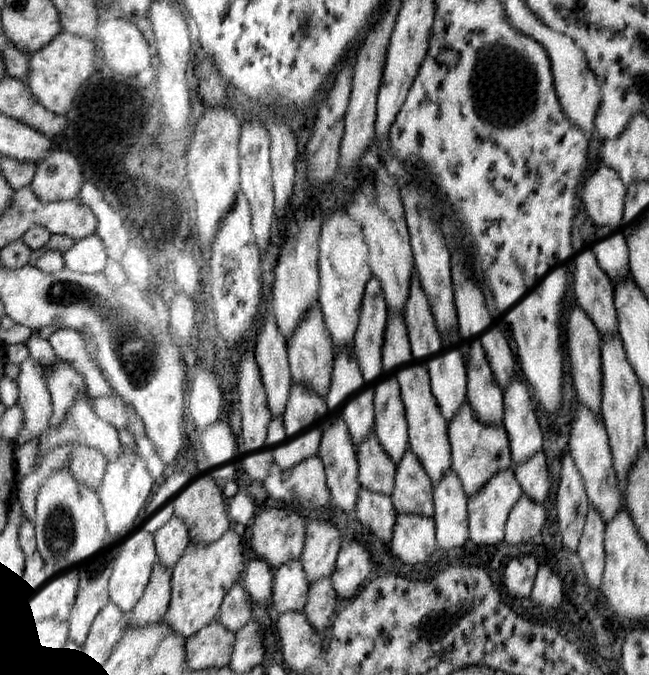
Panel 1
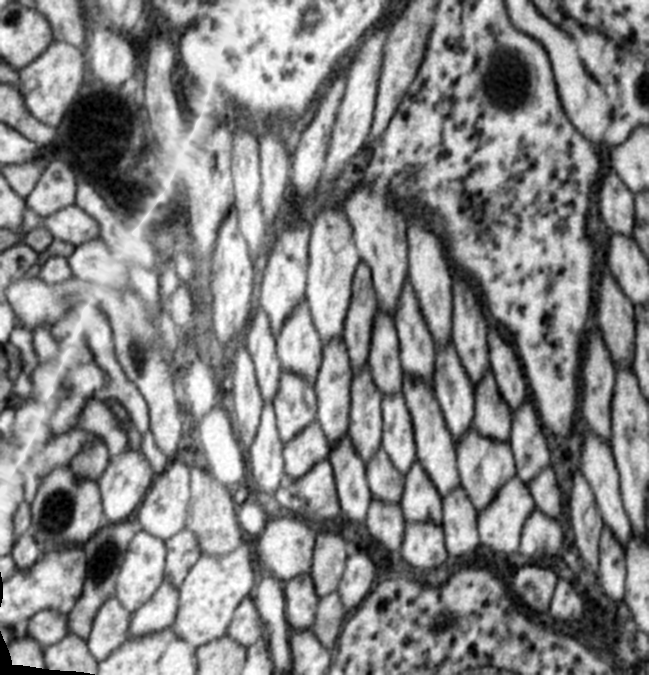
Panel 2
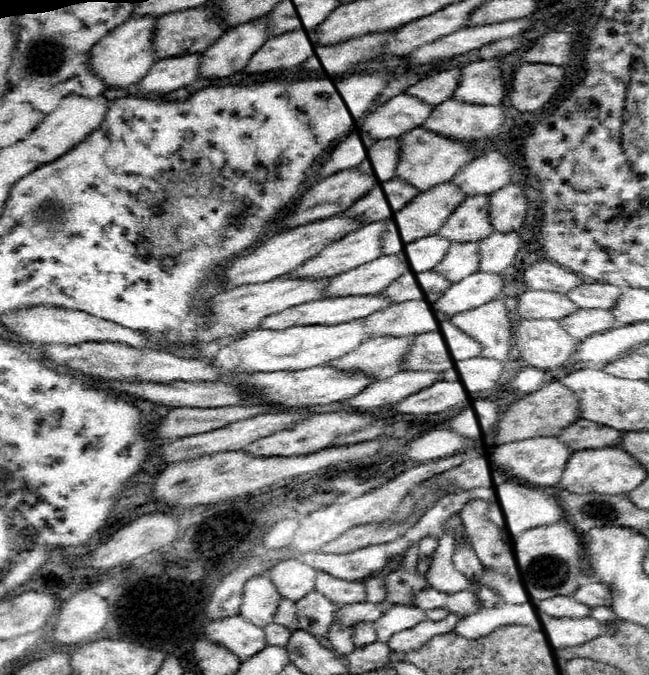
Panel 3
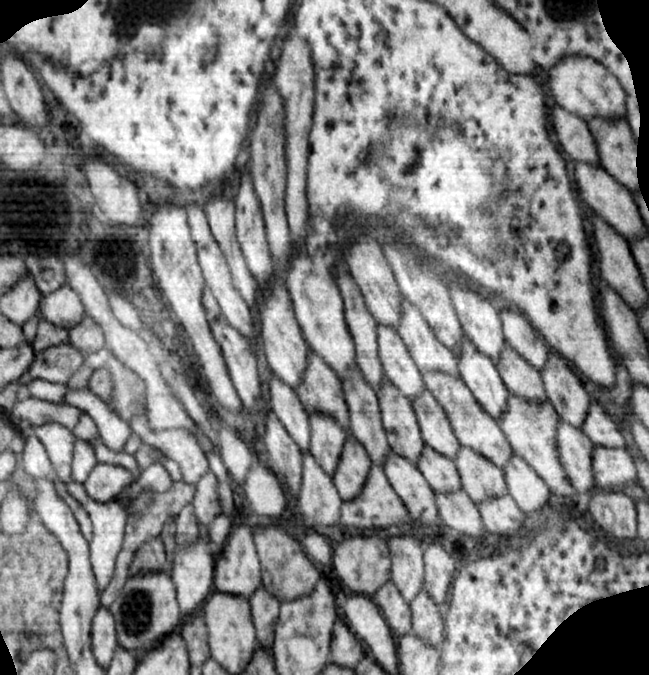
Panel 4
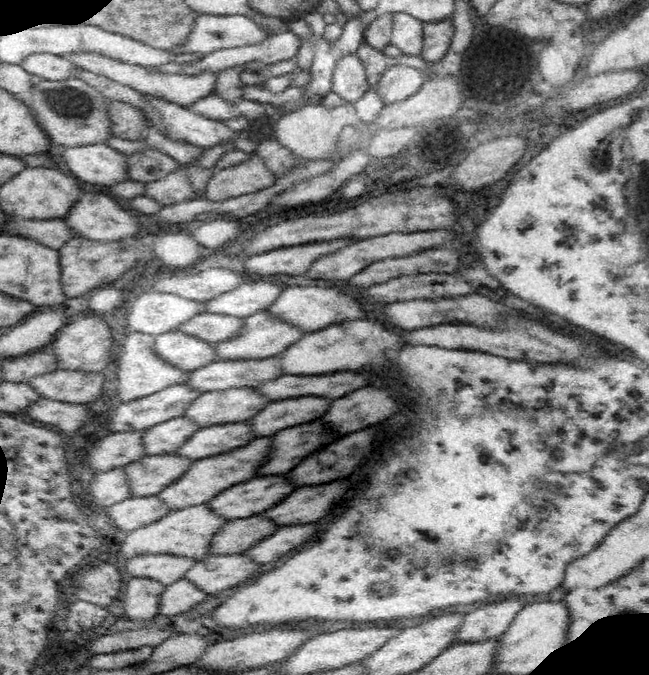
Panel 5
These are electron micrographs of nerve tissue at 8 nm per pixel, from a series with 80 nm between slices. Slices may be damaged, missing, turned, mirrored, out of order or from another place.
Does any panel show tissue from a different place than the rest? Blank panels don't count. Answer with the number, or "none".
none

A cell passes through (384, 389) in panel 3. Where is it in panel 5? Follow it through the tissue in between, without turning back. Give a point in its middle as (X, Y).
(250, 298)

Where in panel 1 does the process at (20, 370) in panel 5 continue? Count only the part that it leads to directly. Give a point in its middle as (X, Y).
(291, 588)

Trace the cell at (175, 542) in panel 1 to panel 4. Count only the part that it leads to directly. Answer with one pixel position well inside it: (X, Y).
(266, 612)

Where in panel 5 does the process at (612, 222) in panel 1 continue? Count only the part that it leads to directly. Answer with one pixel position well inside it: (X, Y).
(489, 623)

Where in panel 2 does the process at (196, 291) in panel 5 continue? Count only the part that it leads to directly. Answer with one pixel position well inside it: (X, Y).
(249, 404)

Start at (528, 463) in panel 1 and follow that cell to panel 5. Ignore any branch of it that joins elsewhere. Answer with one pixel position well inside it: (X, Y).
(183, 594)

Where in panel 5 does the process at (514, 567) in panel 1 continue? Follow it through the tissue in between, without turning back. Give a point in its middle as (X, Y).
(99, 586)

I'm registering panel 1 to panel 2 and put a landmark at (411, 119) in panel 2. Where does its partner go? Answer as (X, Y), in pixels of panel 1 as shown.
(409, 134)

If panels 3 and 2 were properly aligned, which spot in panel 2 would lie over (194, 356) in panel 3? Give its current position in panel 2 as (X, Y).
(341, 196)

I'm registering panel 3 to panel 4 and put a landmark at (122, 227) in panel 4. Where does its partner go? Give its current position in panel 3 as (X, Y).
(185, 525)

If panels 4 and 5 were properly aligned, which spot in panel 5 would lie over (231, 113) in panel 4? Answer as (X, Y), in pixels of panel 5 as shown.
(556, 287)

